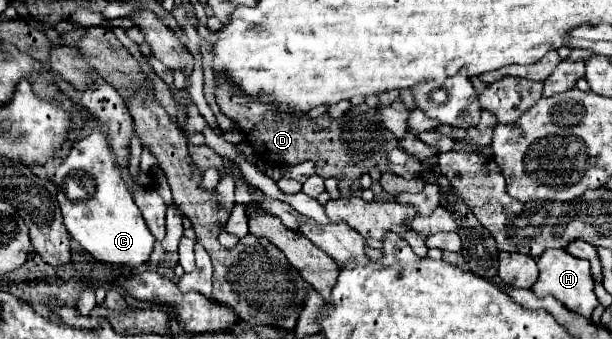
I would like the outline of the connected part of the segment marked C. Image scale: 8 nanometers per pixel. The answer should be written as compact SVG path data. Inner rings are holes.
M103 125L93 127L89 135L85 135L81 141L73 145L69 155L61 161L55 173L55 183L59 187L59 207L63 213L63 223L67 225L67 231L71 237L81 243L85 251L93 255L97 261L113 263L113 265L129 265L129 267L139 267L149 259L153 253L153 243L155 237L147 229L139 207L135 205L129 187L125 185L125 179L121 177L121 171L117 169L115 163L115 153L111 149L107 131ZM71 175L93 175L95 177L95 195L83 201L69 201L67 195L63 193L65 179Z

